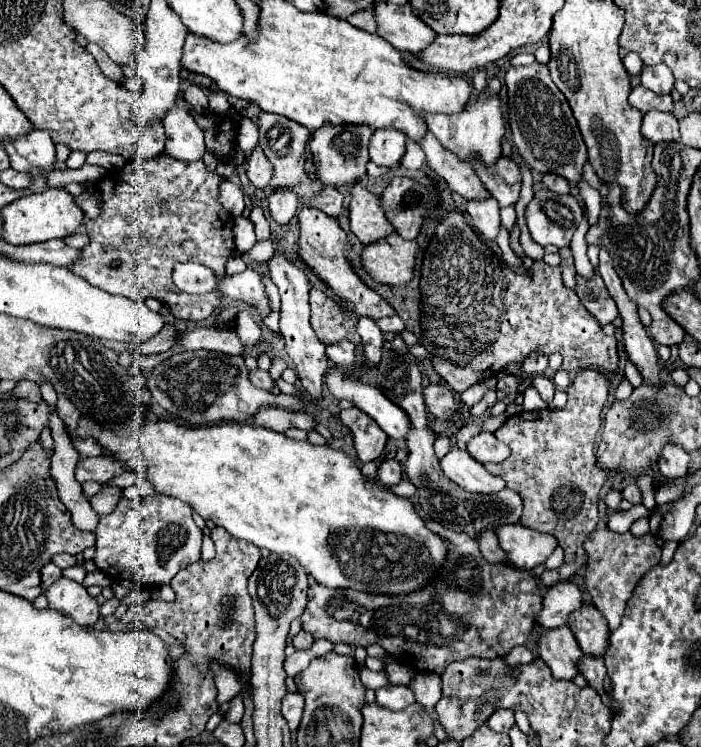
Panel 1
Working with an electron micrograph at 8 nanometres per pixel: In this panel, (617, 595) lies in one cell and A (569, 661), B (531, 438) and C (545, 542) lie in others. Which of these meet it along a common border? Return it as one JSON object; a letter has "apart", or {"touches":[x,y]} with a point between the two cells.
{"A":"apart","B":{"touches":[584,542]},"C":"apart"}

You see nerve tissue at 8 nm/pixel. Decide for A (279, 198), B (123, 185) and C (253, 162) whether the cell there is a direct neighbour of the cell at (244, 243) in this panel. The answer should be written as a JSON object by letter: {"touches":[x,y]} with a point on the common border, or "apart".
{"A":"apart","B":{"touches":[232,235]},"C":"apart"}

